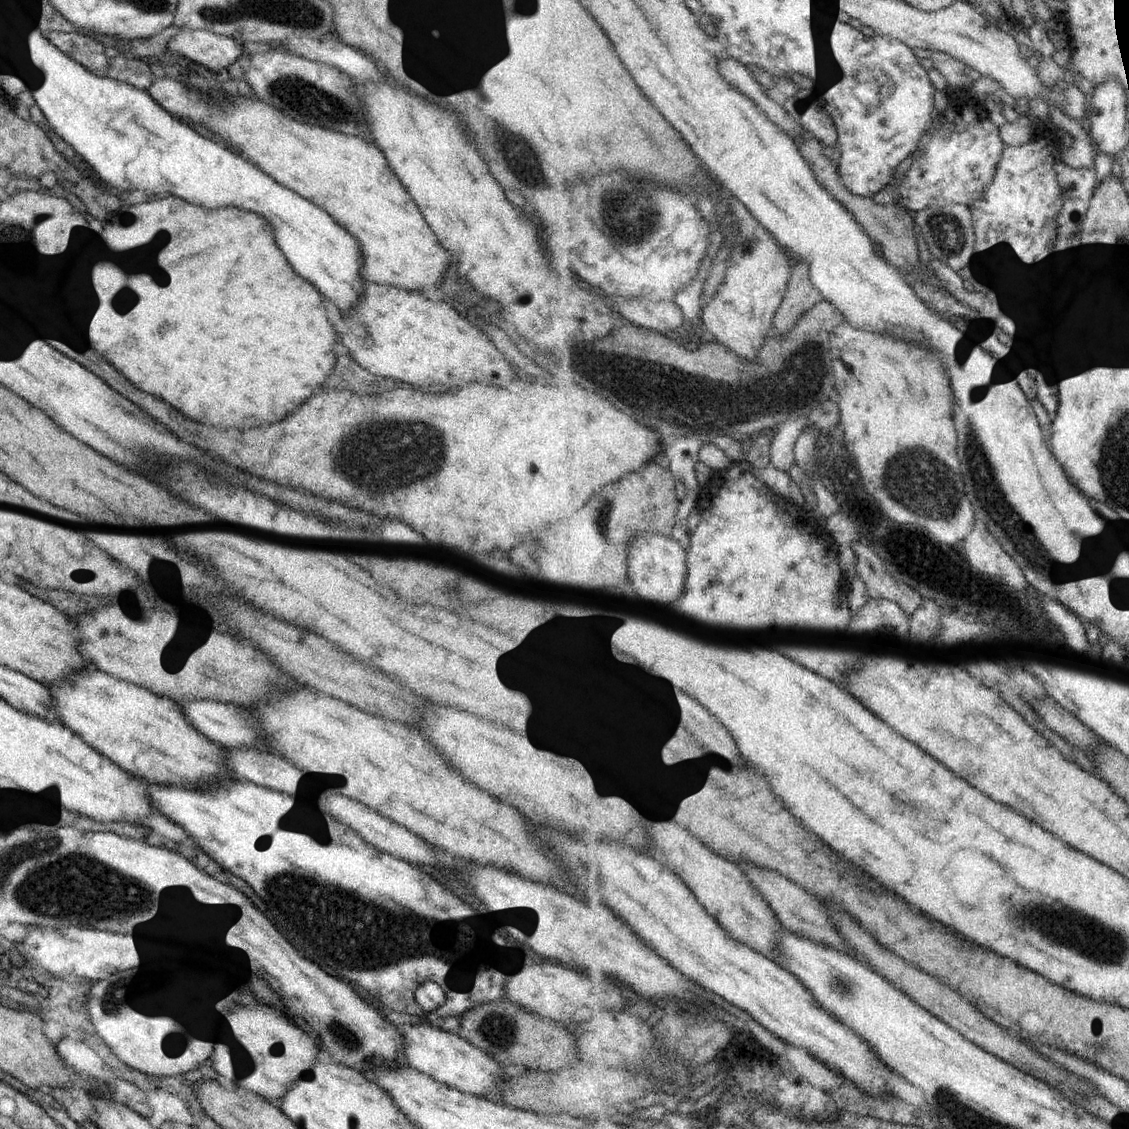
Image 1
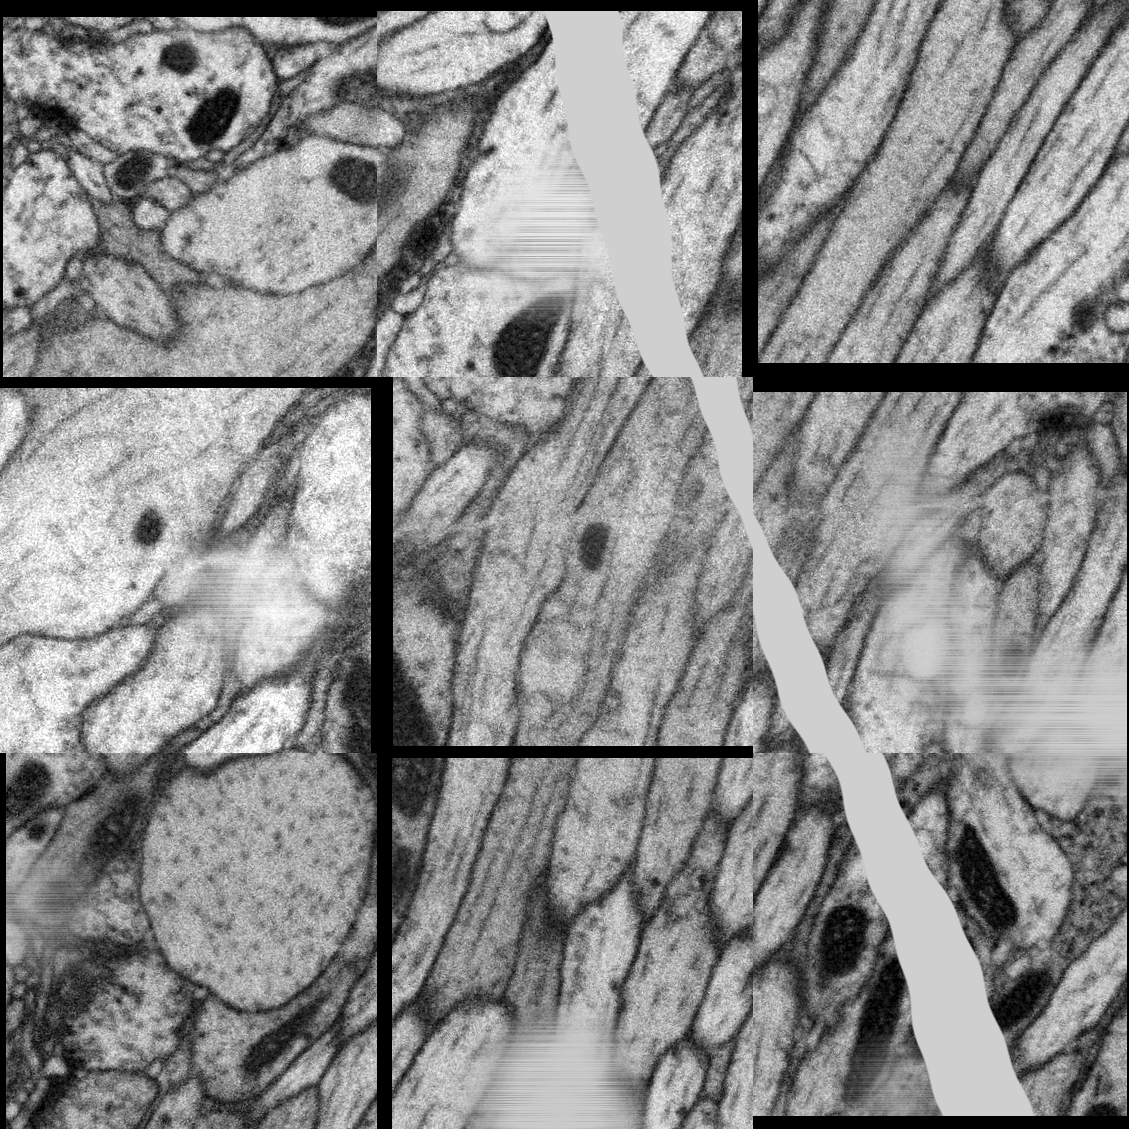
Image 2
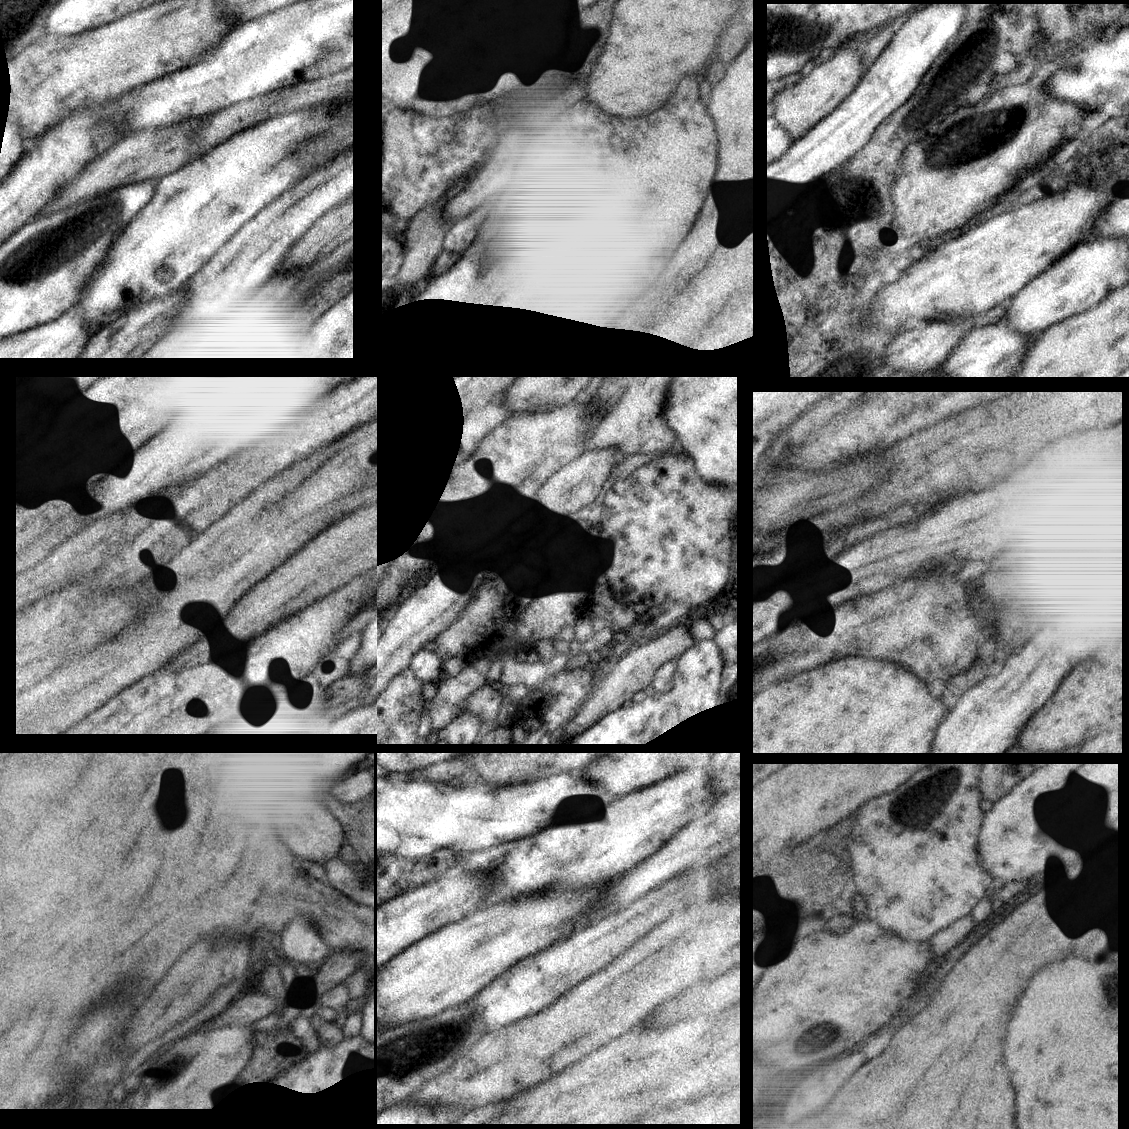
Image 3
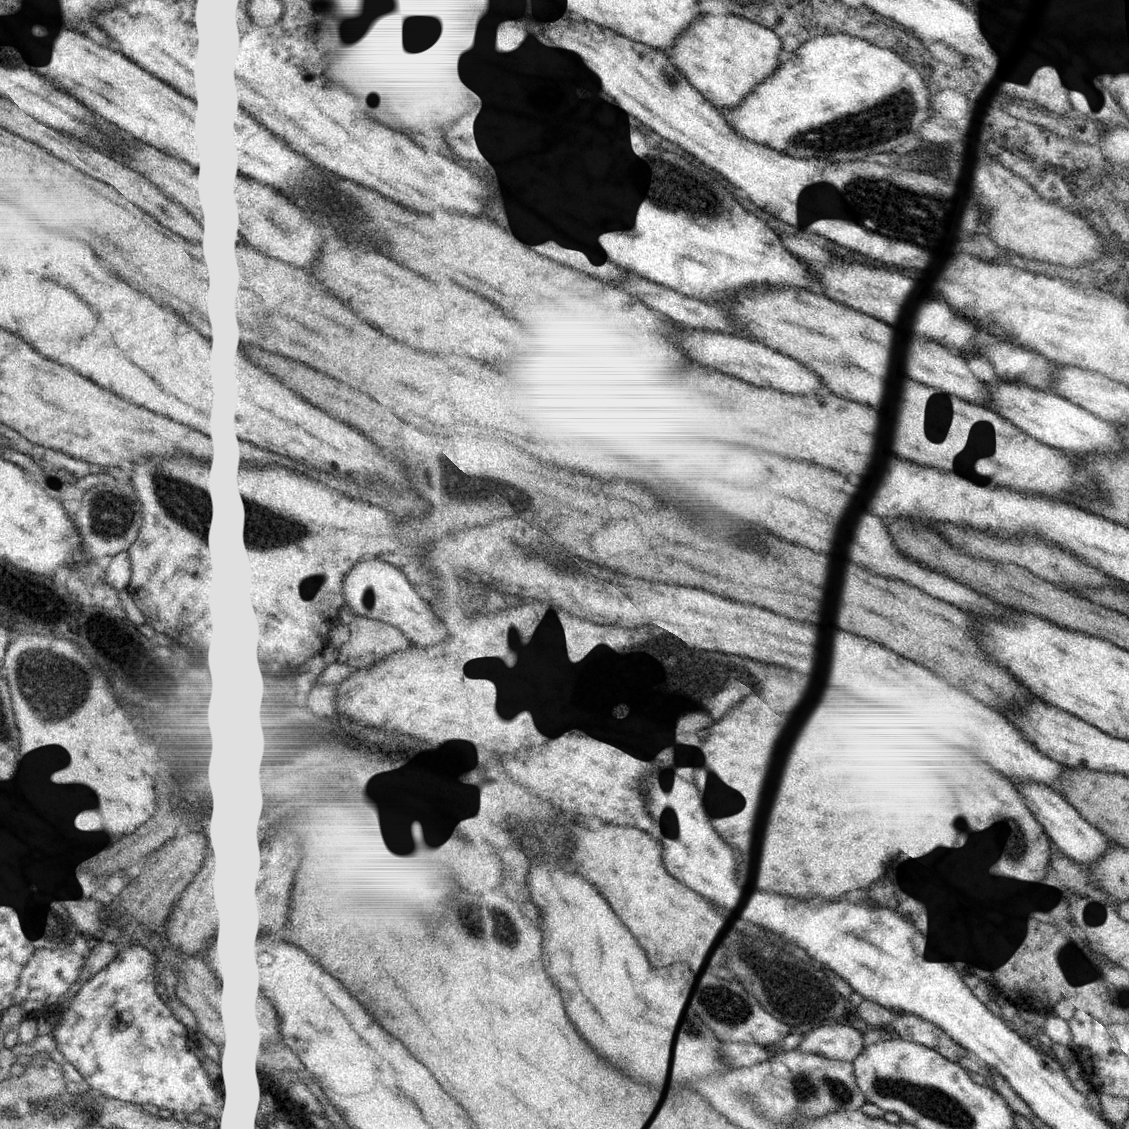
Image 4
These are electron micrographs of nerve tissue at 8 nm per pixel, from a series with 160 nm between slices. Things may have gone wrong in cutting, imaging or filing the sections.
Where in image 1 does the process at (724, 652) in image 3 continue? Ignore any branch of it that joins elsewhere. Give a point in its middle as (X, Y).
(213, 51)

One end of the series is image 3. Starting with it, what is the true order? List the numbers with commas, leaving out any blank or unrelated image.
3, 2, 4, 1

